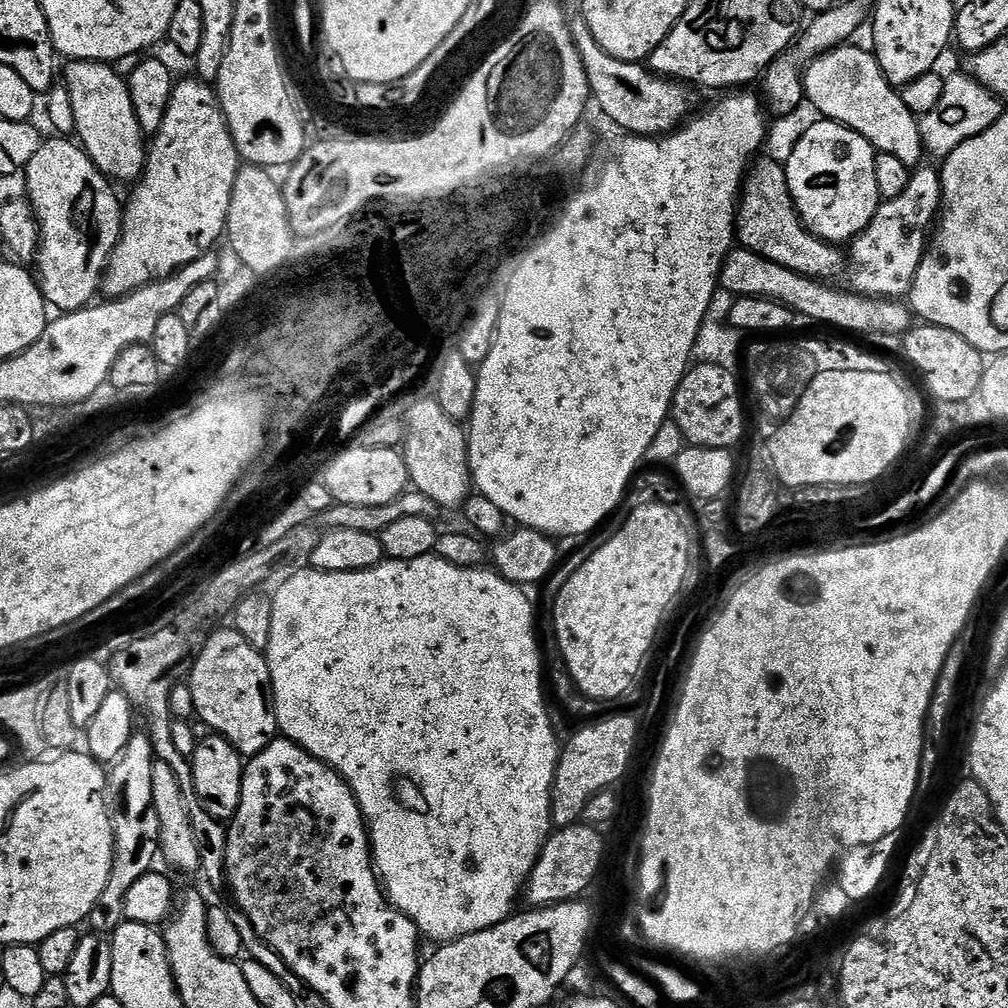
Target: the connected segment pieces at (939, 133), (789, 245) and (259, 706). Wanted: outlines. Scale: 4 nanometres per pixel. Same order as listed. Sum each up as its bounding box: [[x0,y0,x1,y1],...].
[[919,76,1006,158],[736,160,845,281],[190,626,277,758]]

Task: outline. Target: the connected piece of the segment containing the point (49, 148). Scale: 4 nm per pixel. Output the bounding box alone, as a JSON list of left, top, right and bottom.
[23,138,124,314]

